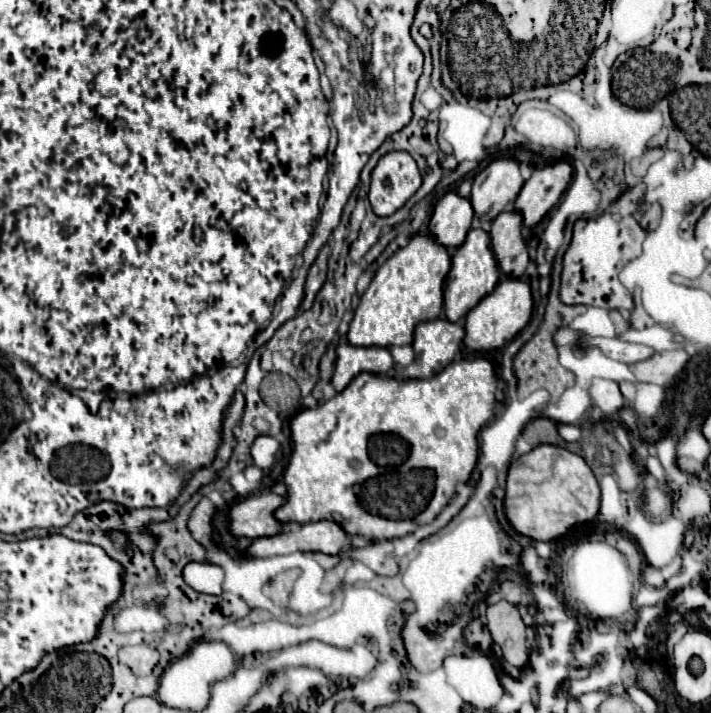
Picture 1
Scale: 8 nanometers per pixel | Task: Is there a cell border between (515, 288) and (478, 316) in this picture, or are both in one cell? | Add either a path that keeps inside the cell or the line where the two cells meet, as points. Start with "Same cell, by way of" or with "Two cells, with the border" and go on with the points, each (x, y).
Same cell, by way of (497, 302)

